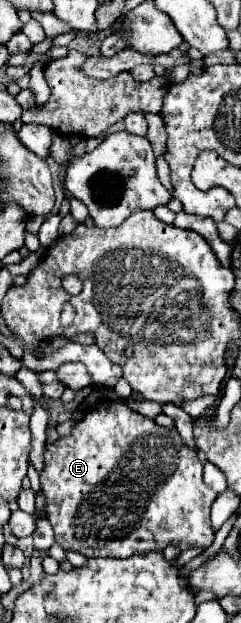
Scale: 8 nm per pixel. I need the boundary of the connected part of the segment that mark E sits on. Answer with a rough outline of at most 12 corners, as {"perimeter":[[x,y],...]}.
{"perimeter":[[103,400],[47,444],[55,542],[209,548],[215,492],[177,430]]}

